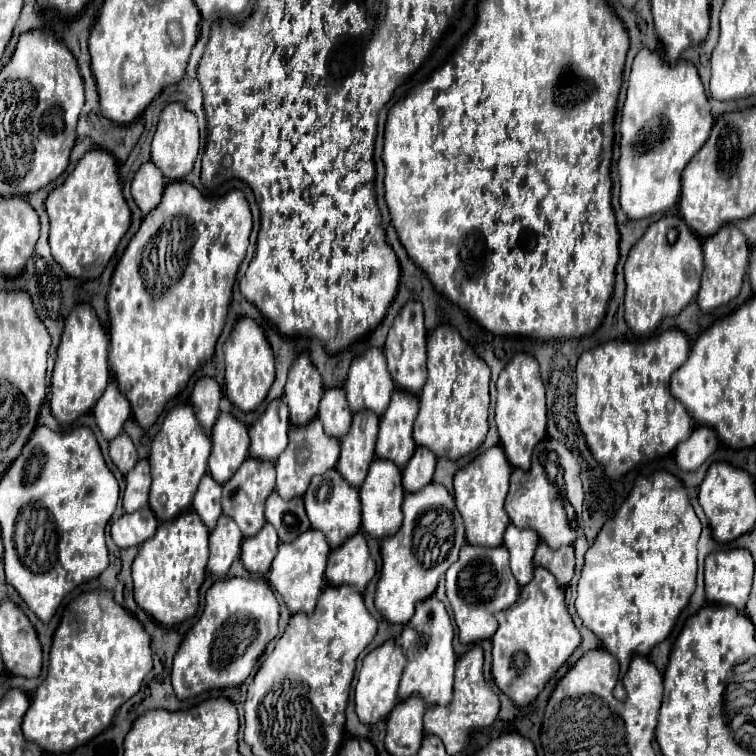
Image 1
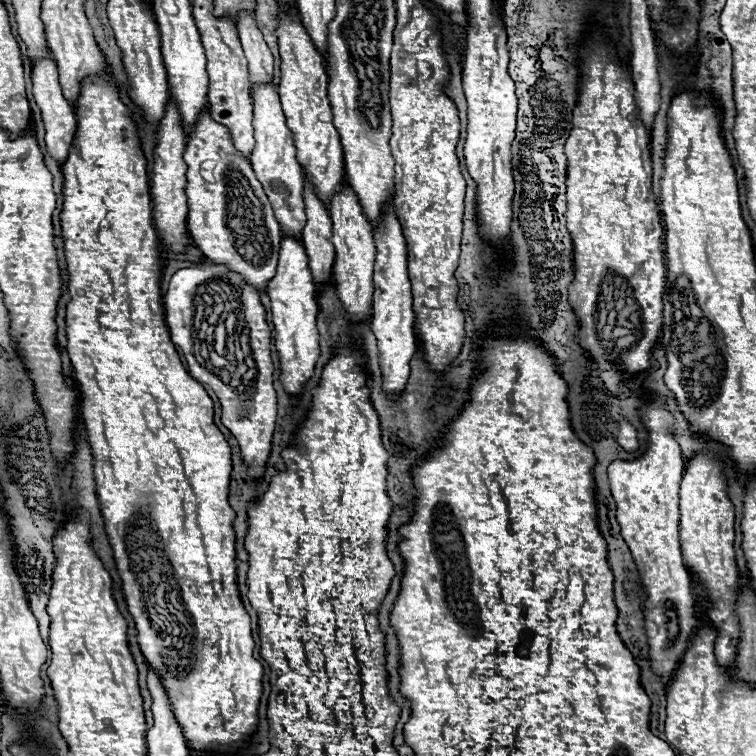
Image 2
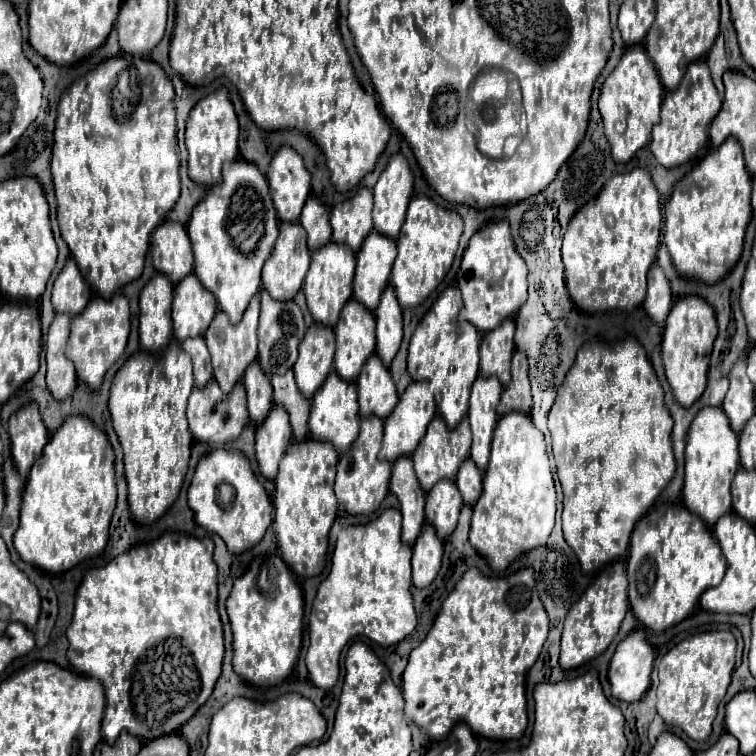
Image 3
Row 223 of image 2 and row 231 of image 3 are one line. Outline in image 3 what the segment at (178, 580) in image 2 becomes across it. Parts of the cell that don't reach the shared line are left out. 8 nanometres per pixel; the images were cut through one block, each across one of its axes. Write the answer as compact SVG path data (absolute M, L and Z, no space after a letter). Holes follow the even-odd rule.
M114 56L76 80L60 98L52 180L58 200L58 226L84 280L98 296L112 296L128 282L140 278L150 234L180 198L180 160L176 144L174 88L166 72L148 58Z

